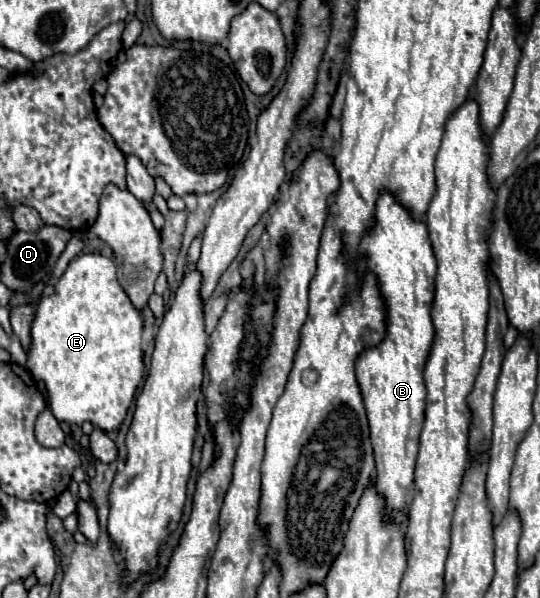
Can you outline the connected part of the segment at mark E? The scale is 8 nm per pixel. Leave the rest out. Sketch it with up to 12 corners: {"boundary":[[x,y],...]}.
{"boundary":[[114,261],[40,297],[26,369],[54,417],[118,429],[142,315]]}

